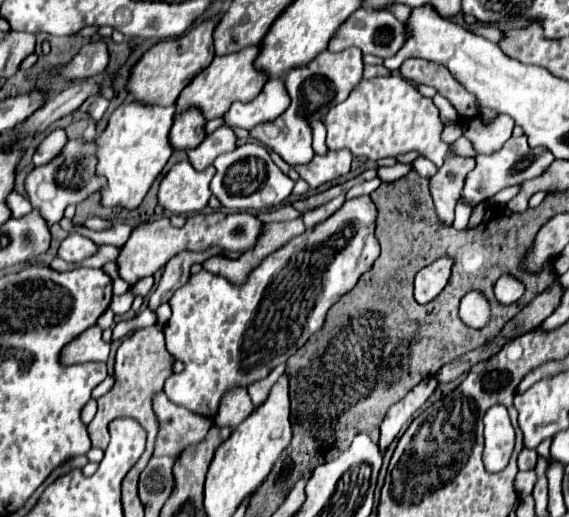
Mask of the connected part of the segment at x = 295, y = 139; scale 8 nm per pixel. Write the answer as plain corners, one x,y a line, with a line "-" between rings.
348,48
344,52
324,50
308,64
290,70
286,76
286,90
292,98
292,104
276,120
256,126
250,136
256,138
260,144
272,148
290,166
310,162
314,150
308,120
320,120
332,106
344,102
344,96
348,96
348,92
362,80
362,68
362,52
356,48

